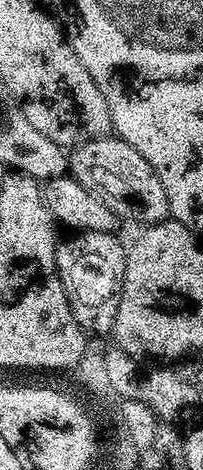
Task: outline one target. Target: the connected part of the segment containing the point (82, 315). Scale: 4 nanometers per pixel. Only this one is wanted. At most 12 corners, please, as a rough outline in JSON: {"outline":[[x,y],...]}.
{"outline":[[74,232],[54,271],[83,332],[109,337],[124,286],[125,243]]}

